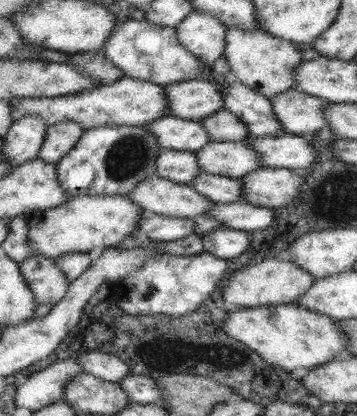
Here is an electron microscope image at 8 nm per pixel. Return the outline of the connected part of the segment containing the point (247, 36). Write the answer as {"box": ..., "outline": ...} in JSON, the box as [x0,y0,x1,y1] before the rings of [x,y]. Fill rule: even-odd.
{"box":[221,26,303,99],"outline":[[[227,26],[226,47],[221,56],[229,62],[230,76],[269,99],[295,87],[297,67],[303,61],[301,50],[289,41],[273,37],[263,29],[243,31],[231,26]]]}

